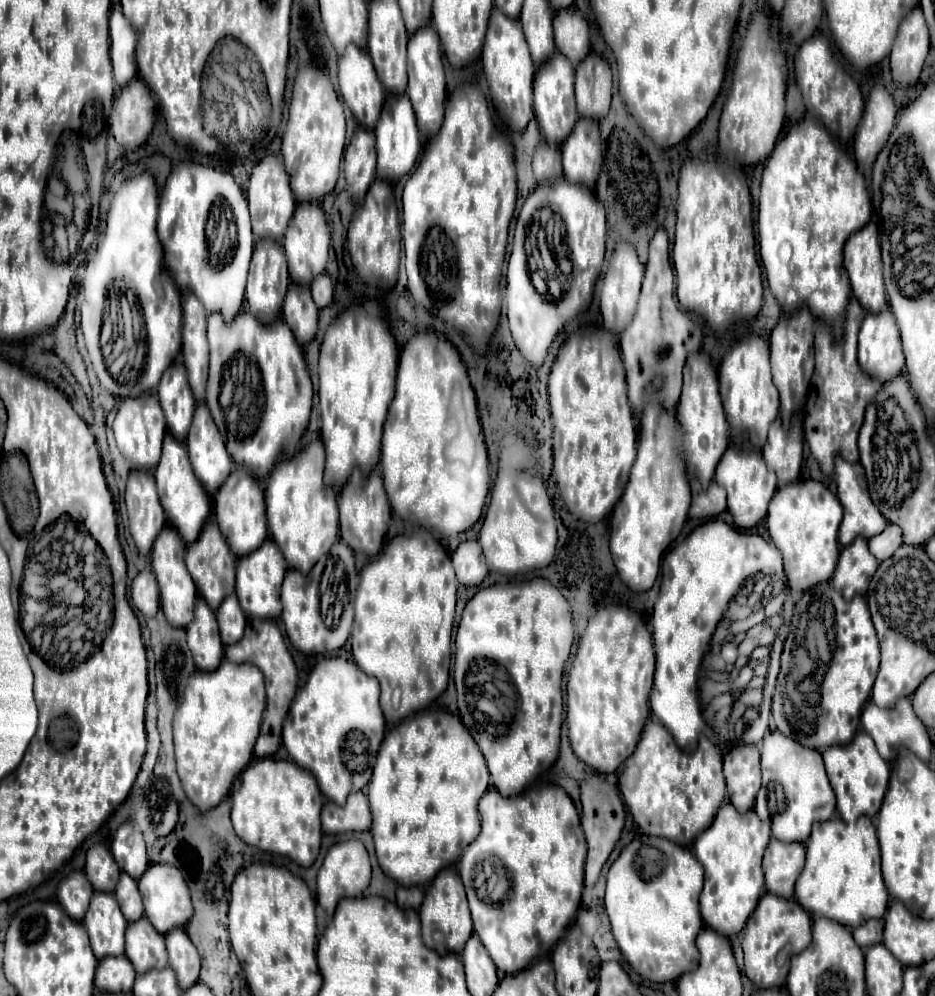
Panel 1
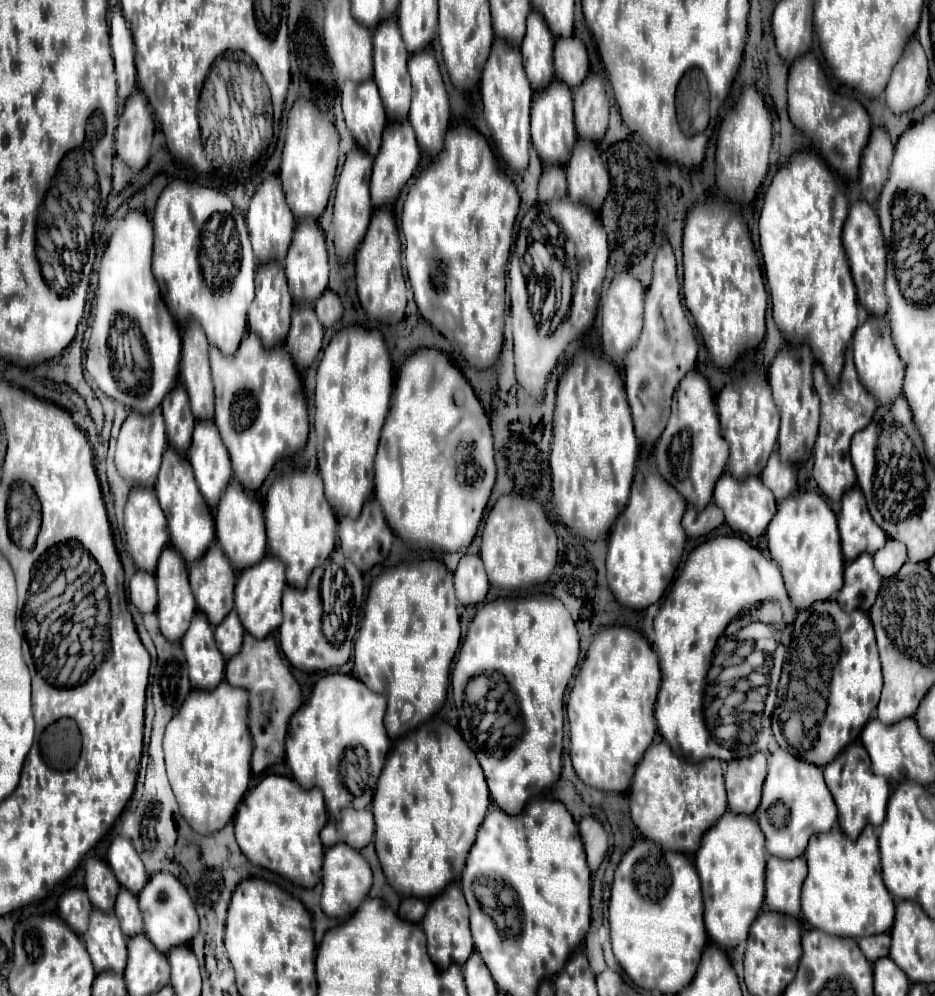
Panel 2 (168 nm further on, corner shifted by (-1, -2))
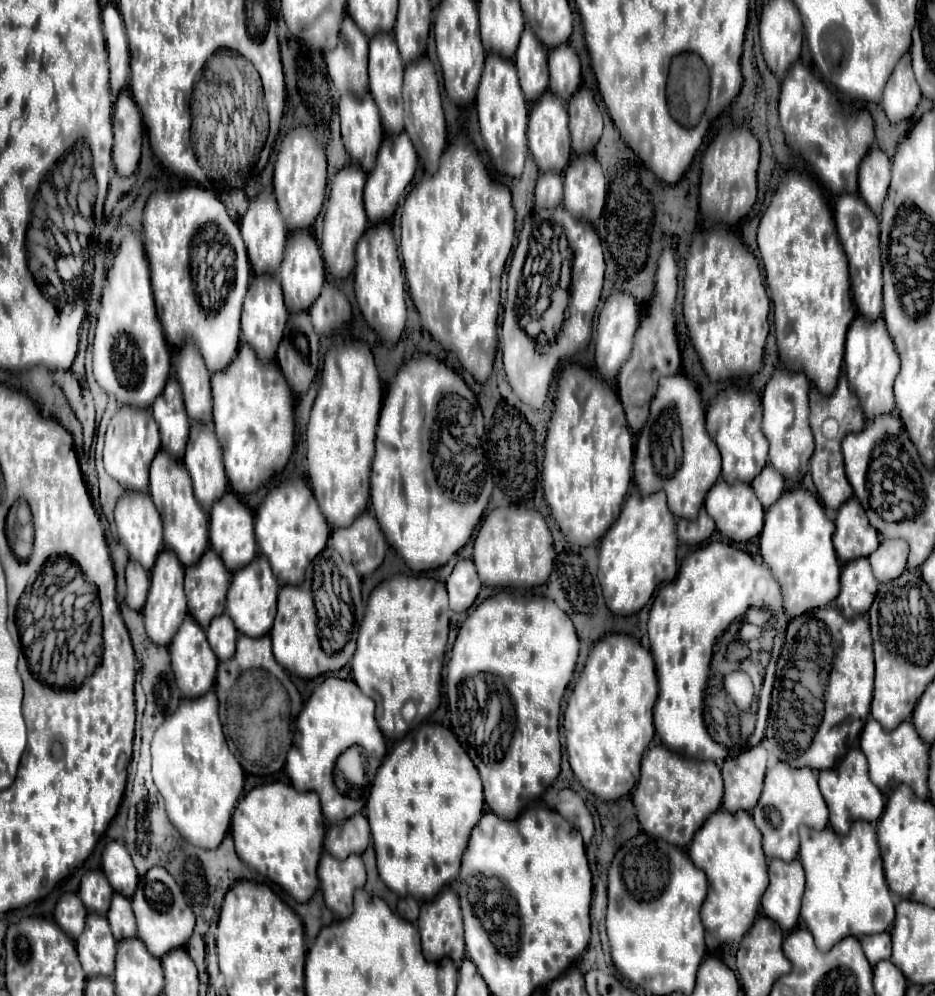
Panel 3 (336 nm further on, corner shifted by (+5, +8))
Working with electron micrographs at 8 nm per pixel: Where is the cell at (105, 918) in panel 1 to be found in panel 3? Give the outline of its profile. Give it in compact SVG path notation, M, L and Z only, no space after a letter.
M88 913L86 929L82 937L76 941L76 951L86 973L86 979L104 975L114 975L114 957L116 957L116 941L110 933L110 925L106 917L98 917L96 913Z

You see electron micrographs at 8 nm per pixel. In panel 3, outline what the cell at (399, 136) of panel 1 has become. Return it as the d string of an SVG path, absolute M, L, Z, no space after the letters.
M406 135L384 137L382 149L378 151L376 167L368 173L368 181L366 181L366 189L364 189L364 207L366 207L366 215L372 225L390 221L394 217L394 211L398 207L402 193L406 191L406 187L414 179L416 165L418 165L418 157L414 153L414 145L412 145L410 137L406 137Z

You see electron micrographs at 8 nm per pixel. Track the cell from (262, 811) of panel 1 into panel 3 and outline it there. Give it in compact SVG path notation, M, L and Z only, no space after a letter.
M268 783L252 789L244 795L232 817L232 837L238 857L280 885L298 903L312 899L320 887L316 867L322 855L322 841L326 835L326 821L320 813L320 801L316 793L298 793L284 783Z

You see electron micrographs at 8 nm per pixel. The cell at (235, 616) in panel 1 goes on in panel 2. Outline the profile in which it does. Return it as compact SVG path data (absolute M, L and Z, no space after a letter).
M232 609L224 617L224 621L216 625L216 645L220 647L220 653L224 655L224 659L230 659L232 655L236 655L236 651L240 651L242 637L244 637L244 627L236 611Z

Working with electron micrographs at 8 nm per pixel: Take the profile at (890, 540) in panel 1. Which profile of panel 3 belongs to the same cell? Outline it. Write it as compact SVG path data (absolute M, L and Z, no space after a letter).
M884 539L880 547L868 557L874 575L880 583L888 583L898 579L906 571L908 561L908 545L900 539Z

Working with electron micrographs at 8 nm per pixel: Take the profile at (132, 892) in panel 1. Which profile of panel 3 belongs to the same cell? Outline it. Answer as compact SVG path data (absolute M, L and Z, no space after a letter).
M116 893L106 919L112 927L112 933L114 933L116 941L136 937L136 921L134 921L134 911L132 911L130 899Z

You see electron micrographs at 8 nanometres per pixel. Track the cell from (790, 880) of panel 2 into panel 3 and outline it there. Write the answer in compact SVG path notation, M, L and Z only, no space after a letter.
M770 859L770 885L762 897L762 911L776 921L782 931L792 931L800 917L800 901L804 893L804 869L798 859L786 863Z

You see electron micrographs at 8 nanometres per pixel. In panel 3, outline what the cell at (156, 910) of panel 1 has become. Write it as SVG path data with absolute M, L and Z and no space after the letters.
M162 867L150 869L150 873L146 873L140 879L138 889L132 897L132 909L136 915L136 923L138 923L136 937L146 945L150 955L154 955L158 959L164 957L170 949L184 947L194 931L194 913L186 905L186 901L182 897L182 889L174 881L174 877L170 873L166 873L166 869L162 869Z

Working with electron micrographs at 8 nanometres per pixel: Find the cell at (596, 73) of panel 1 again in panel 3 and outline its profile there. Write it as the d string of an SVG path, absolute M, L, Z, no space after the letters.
M582 87L568 103L570 115L570 137L574 155L592 153L602 135L602 113L594 101L590 89Z

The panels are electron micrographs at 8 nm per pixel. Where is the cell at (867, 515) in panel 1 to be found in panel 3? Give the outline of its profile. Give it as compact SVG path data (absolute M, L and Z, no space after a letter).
M858 499L846 501L836 517L834 549L840 563L854 561L858 557L868 557L880 545L878 531L868 523L868 517L858 505Z

